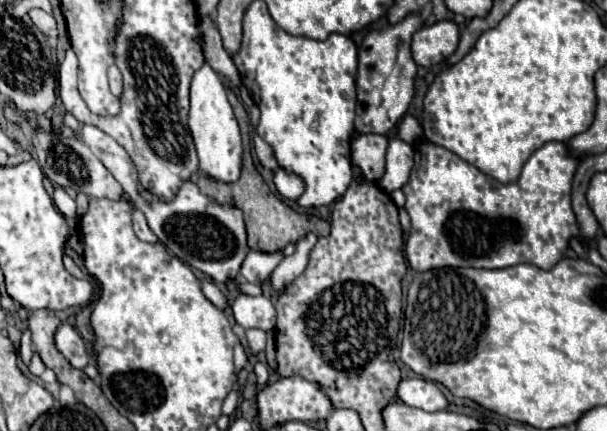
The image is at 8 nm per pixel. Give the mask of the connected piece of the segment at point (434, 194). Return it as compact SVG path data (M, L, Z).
M433 142L415 146L415 164L409 182L401 188L407 202L405 208L411 218L411 230L405 240L405 258L417 272L429 268L507 268L527 262L549 270L569 246L569 238L579 234L575 214L571 210L571 180L577 160L569 154L563 142L547 142L535 150L525 162L521 176L513 184L501 184L479 172L457 154Z

